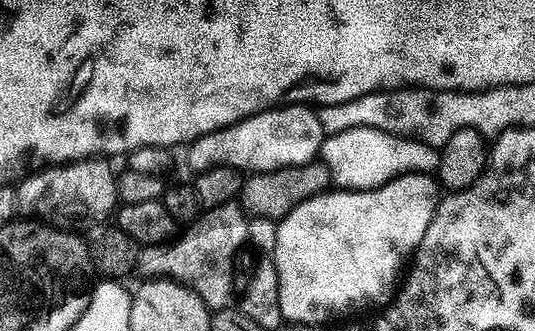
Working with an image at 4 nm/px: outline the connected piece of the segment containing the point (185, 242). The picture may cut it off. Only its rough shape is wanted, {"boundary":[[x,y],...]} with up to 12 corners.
{"boundary":[[235,201],[204,210],[139,253],[147,277],[170,277],[207,307],[231,299],[231,258],[247,243]]}

